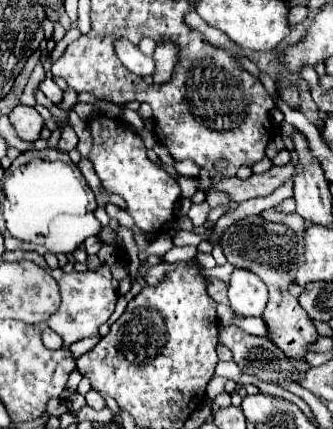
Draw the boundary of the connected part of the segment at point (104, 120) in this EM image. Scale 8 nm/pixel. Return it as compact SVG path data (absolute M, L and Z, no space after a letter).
M101 115L91 123L91 135L93 149L89 153L89 161L93 163L101 185L127 201L127 213L133 215L133 221L141 231L157 235L153 231L165 229L175 217L175 203L181 197L177 179L149 161L141 137L125 123Z

